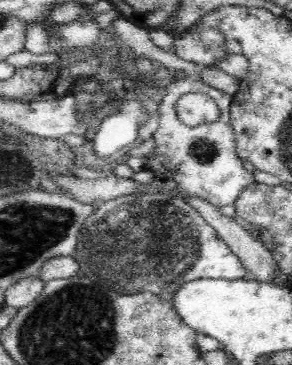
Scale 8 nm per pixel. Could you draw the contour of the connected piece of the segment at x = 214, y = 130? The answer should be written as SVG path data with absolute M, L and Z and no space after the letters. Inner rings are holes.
M188 77L174 80L164 91L165 94L157 105L159 124L154 133L157 145L155 152L148 156L148 169L159 179L173 178L177 181L178 190L208 200L217 207L235 204L239 192L255 180L253 173L243 167L241 157L235 151L233 129L227 125L229 106L233 96L199 79L192 80ZM189 92L203 92L209 95L219 109L218 119L194 127L187 126L179 120L175 104L183 94L189 94Z

